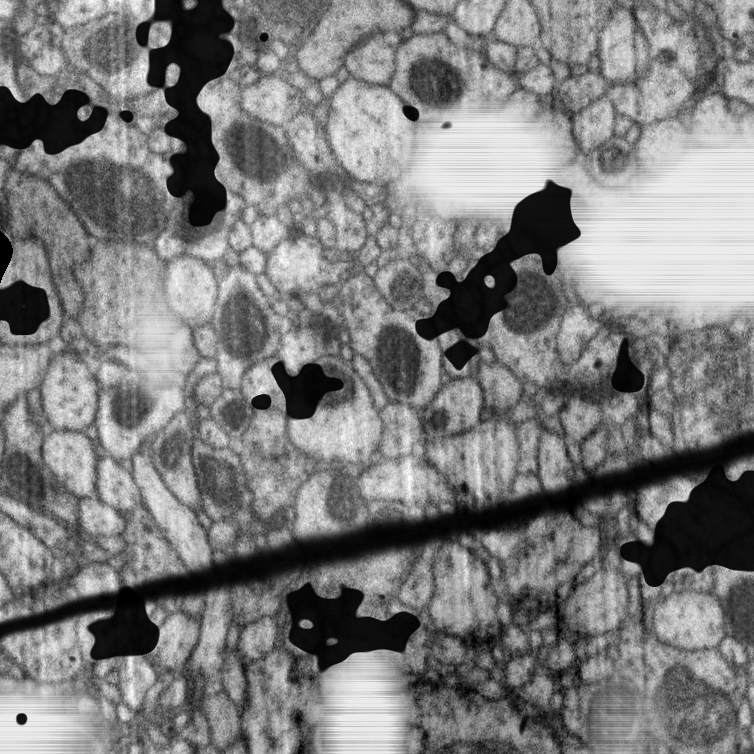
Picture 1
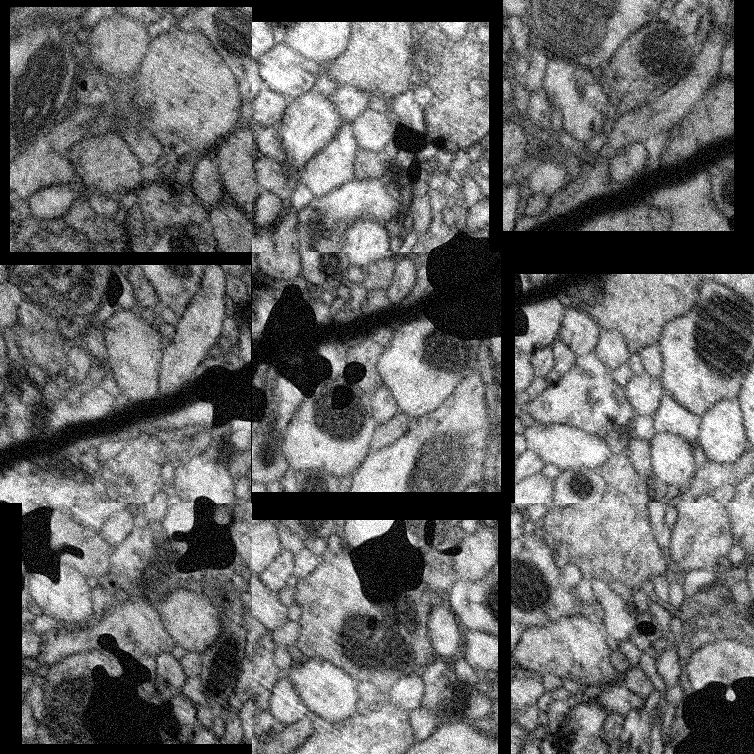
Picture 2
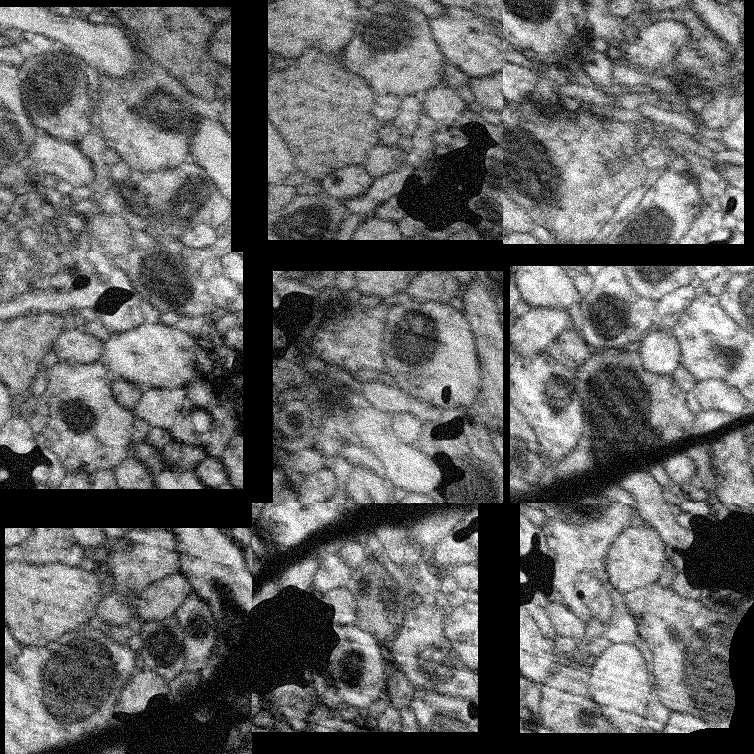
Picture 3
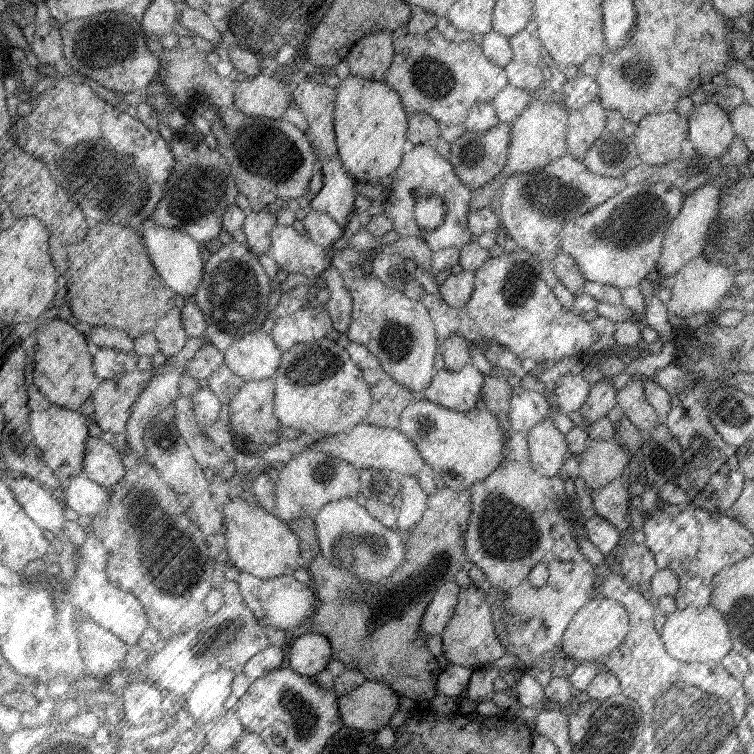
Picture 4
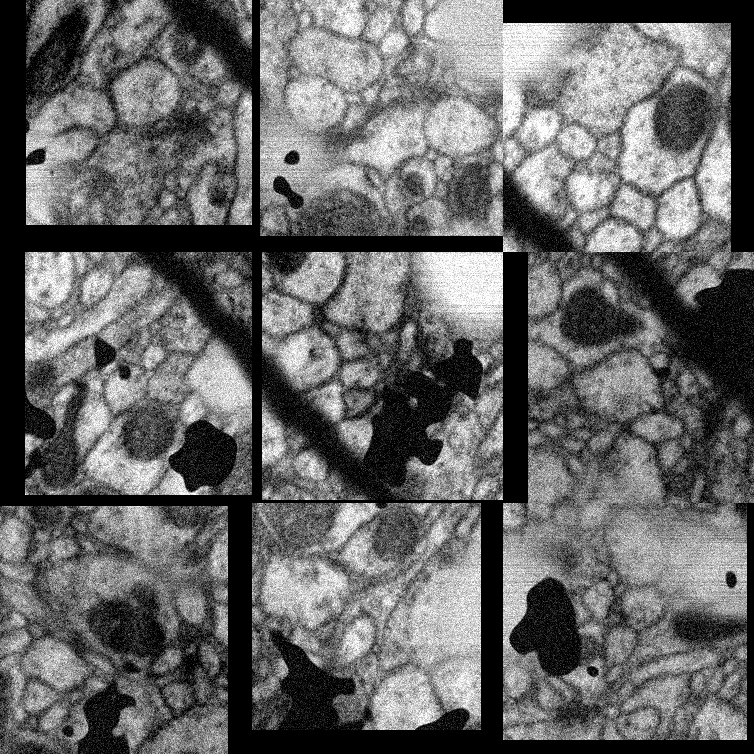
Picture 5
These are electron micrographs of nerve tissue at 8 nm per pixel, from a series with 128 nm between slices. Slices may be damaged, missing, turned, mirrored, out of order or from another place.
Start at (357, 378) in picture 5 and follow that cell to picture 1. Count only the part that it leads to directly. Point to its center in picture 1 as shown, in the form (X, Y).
(371, 62)

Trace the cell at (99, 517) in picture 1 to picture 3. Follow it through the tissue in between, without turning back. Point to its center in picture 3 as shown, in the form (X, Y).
(510, 82)

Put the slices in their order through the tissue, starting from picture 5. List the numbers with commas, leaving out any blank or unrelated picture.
5, 2, 3, 4, 1

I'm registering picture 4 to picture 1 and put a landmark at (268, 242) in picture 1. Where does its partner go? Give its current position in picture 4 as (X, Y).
(264, 229)

